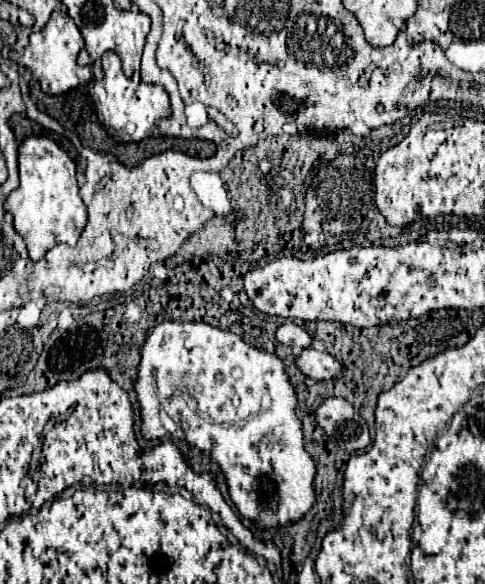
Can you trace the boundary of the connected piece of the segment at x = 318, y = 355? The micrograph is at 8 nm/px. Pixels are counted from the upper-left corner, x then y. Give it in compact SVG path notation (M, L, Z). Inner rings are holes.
M309 347L307 351L301 351L297 357L297 367L315 381L337 381L343 375L343 365L329 353L315 351Z

